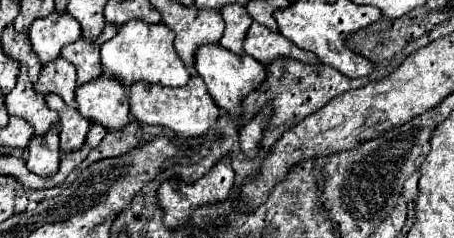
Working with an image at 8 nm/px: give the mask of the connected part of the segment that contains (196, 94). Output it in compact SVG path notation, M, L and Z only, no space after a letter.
M193 75L185 87L161 87L161 85L149 85L149 83L133 83L129 87L129 101L131 101L131 117L147 123L147 125L161 125L169 127L177 137L199 137L209 127L215 125L219 117L219 107L215 105L213 97L209 95L203 79L199 75Z

